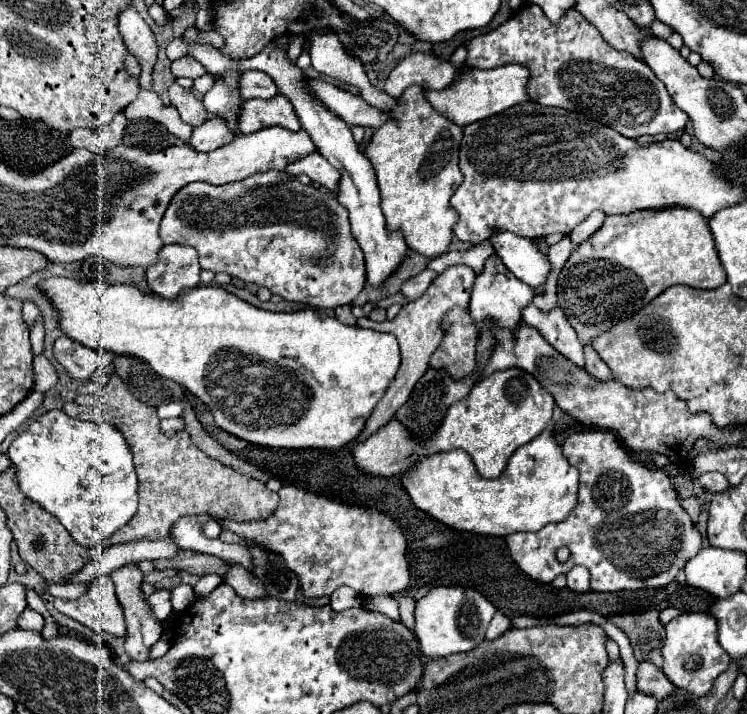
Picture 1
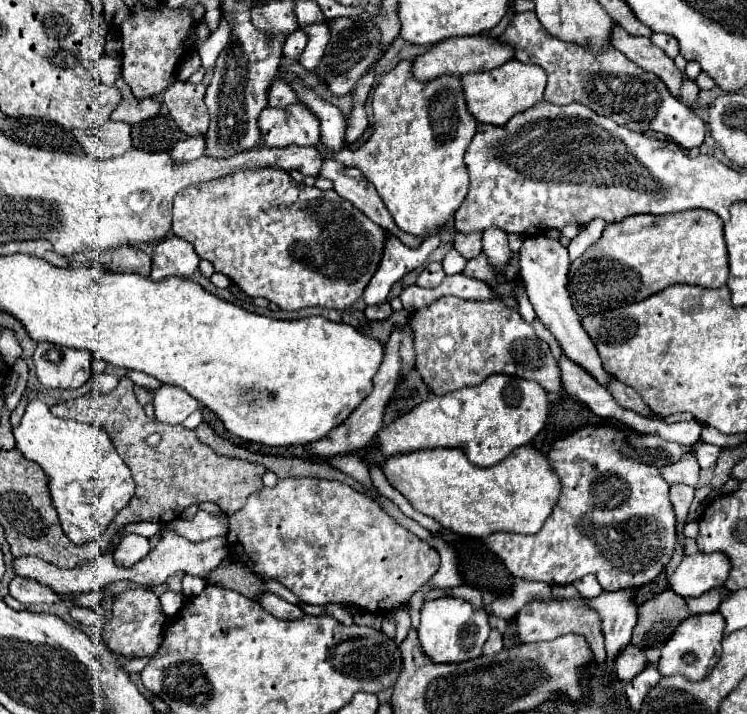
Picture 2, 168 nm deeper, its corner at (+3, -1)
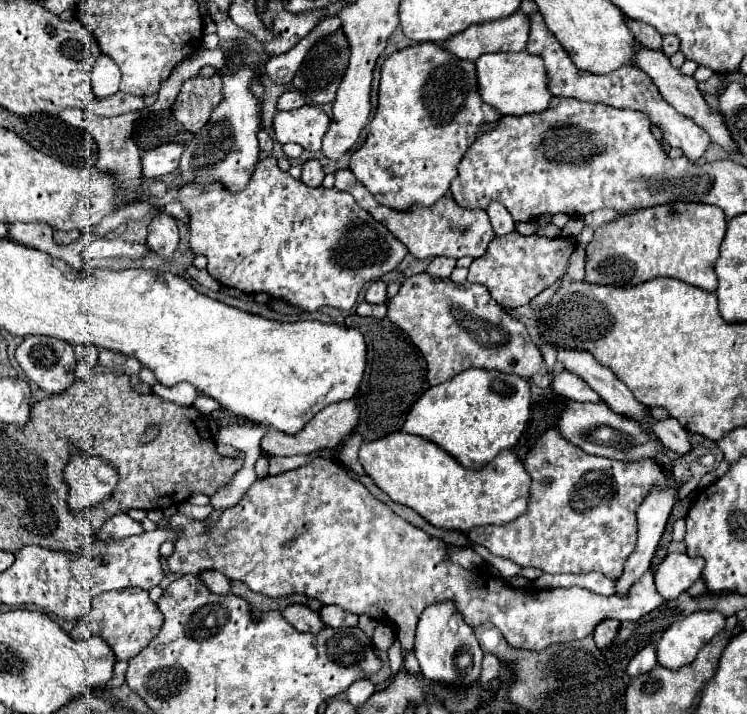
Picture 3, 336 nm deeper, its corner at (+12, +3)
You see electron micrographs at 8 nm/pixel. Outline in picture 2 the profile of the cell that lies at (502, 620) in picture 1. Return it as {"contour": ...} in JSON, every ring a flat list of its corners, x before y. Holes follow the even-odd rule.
{"contour":[[493,629,493,631,491,631,491,635,489,635,489,639,487,639,487,643,485,643,483,653,485,653,485,655,497,655,501,649,503,649,503,639,501,639,501,633]]}

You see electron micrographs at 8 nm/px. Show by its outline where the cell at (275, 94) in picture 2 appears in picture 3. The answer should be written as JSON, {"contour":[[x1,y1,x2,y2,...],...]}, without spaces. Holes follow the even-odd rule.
{"contour":[[286,91,280,95,278,99,278,109,282,111,290,111,290,109,298,109,300,105,304,105,306,101,302,99,302,95,298,91]]}

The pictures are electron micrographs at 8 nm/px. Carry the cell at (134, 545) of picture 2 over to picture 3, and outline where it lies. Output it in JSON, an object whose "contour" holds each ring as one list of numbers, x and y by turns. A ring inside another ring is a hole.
{"contour":[[114,515,112,519,108,519,104,523,104,527,100,529,98,533,98,539,102,541,112,541,112,539,126,539,126,537,132,537,132,535,138,535,142,529,142,525,134,519,130,519,128,515]]}

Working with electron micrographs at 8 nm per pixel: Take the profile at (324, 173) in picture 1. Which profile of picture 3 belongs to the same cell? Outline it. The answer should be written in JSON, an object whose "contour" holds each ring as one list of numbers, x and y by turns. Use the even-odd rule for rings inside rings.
{"contour":[[350,169,336,171,336,183,334,185,336,185,336,189,350,193,362,209,366,209,376,221,386,225,388,231,392,231,392,235,398,241,402,241,408,247,408,251,418,259,438,257,438,255,454,257,454,259,460,259,464,255,480,257,480,255,484,255,486,245,494,239,494,231,492,231,492,225,488,221,486,211,482,211,482,209,466,211,466,209,458,207,452,201,452,197,442,197,440,201,436,201,436,205,432,205,428,209,416,207,408,213,398,213,394,209,388,209,388,207,376,203,372,193,364,185,358,183,358,179,354,177,354,173]]}

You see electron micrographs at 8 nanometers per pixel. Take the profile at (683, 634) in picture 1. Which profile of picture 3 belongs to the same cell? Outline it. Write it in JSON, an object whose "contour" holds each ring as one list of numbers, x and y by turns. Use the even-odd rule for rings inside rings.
{"contour":[[698,611,672,623,656,645,656,657,662,667,680,669,690,665,698,651,726,625,718,611]]}

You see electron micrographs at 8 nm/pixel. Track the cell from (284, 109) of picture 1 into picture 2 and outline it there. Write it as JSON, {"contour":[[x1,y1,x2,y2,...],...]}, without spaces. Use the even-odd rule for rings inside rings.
{"contour":[[303,103,289,105,289,109,265,109,261,113,261,133,267,147,315,147,321,139,321,123,313,111]]}

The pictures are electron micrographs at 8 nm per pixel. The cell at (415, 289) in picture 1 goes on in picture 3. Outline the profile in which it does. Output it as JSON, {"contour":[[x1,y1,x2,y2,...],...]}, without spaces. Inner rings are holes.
{"contour":[[434,257,432,263,426,267,424,273,428,273,430,277,448,279,454,267,456,267,456,259,450,259,450,257]]}

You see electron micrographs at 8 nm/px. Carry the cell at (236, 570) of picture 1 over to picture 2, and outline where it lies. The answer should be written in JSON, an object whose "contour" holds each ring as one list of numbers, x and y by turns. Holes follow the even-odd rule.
{"contour":[[265,593,265,597,259,597,259,603,263,609,267,609,271,615,275,615,277,619,285,619,285,621,291,621,291,619,301,619,305,617,303,609,297,607,297,605,291,605,287,603,285,599,273,595,273,593]]}

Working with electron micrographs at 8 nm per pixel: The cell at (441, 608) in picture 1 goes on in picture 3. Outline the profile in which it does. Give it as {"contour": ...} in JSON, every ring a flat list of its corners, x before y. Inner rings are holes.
{"contour":[[450,601,436,603,424,609,416,629,414,651,420,663,420,671,424,673,426,679,460,685,478,681,480,677,480,663,484,653,478,645,474,629,464,621,464,617,460,617,456,605,452,605]]}

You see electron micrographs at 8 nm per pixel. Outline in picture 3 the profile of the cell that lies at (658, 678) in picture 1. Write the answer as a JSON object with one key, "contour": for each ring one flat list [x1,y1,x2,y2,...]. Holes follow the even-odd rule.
{"contour":[[604,621,596,627,594,631,594,641,598,649,608,649,608,645,612,645,612,641,616,639,616,633,620,629,620,621]]}

